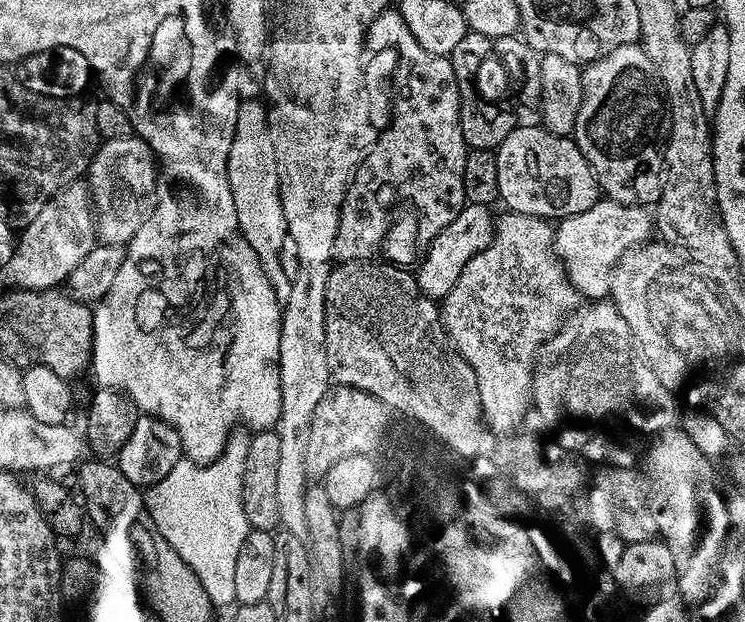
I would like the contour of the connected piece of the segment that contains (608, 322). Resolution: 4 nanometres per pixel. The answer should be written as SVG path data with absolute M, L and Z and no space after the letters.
M596 302L592 308L577 307L564 321L563 326L544 342L538 363L532 372L532 404L540 411L546 423L556 431L555 443L565 452L577 457L585 456L596 466L632 468L643 457L646 445L653 438L670 428L677 427L677 397L654 374L654 370L644 359L637 343L632 339L626 318L618 314L611 302Z

